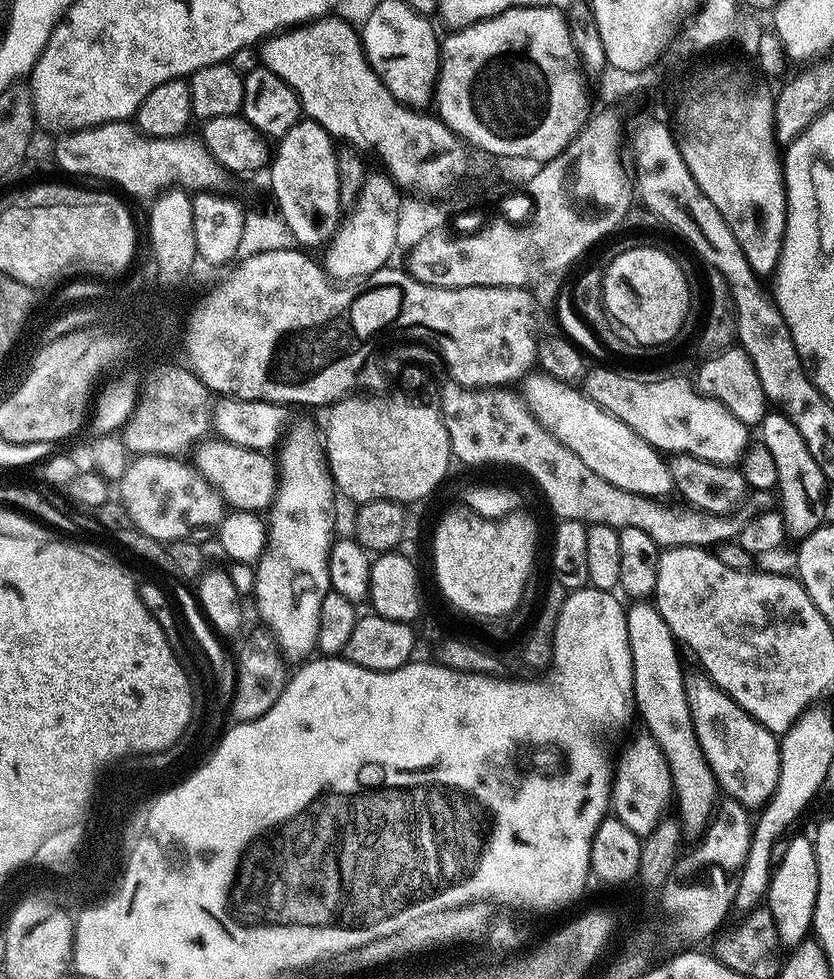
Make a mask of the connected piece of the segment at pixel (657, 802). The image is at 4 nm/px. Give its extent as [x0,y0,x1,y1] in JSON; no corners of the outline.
[610,736,673,838]

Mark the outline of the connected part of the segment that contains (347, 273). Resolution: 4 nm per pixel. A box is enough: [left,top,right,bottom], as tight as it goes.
[322,173,401,282]

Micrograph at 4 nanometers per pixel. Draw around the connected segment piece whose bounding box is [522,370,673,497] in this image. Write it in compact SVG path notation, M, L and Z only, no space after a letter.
M543 370L529 371L523 384L522 399L534 419L554 438L558 438L560 444L582 458L582 462L586 462L598 478L606 478L626 491L646 496L659 497L673 489L671 470L665 457L634 434L626 422L614 418L614 414L585 396L579 387L571 388L573 385L569 381L550 376Z

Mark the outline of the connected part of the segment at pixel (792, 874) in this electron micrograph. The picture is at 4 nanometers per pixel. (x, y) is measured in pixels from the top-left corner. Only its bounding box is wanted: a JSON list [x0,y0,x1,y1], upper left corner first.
[766,836,818,950]

